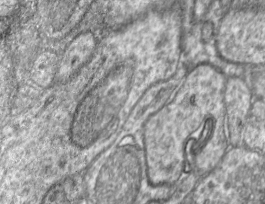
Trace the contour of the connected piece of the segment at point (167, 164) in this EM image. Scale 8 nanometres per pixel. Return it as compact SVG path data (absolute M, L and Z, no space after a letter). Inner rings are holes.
M199 64L190 68L175 97L146 121L144 143L147 173L152 185L173 186L185 172L186 161L189 162L189 171L193 170L201 177L209 174L221 162L230 147L225 136L224 89L226 80L227 77L210 64ZM192 140L200 146L200 151L195 155L192 155L190 151Z

